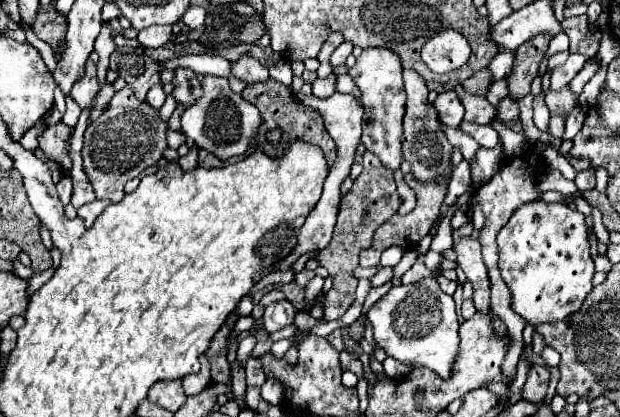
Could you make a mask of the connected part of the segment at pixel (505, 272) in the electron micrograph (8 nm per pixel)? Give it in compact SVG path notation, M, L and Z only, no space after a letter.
M535 199L521 205L501 227L497 245L499 269L501 277L513 293L513 309L531 325L561 321L569 317L569 313L575 313L583 305L587 293L593 289L591 279L595 267L589 255L589 227L585 225L585 215L569 209L565 203L545 203L543 199Z

